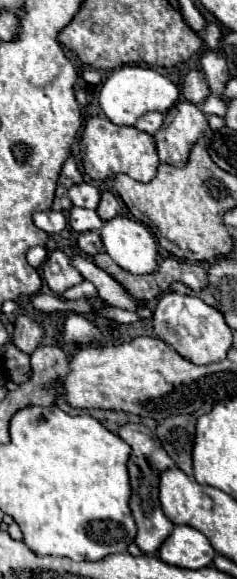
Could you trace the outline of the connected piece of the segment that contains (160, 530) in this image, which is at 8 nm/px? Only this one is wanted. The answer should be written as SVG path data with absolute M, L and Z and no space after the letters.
M128 423L122 425L118 435L132 447L130 459L128 459L128 473L130 473L130 487L132 487L132 497L130 497L130 509L132 515L136 519L138 525L138 535L136 535L136 543L142 549L142 553L156 553L162 545L162 541L170 535L170 529L174 529L174 523L164 515L160 501L158 501L158 481L160 475L174 467L174 459L164 451L164 447L160 445L158 437L154 431L150 431L144 425L136 425L136 423Z

